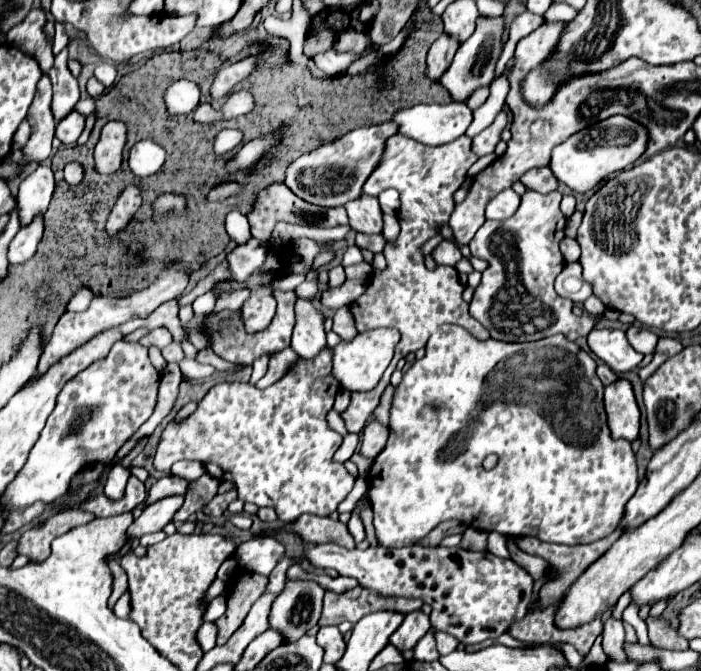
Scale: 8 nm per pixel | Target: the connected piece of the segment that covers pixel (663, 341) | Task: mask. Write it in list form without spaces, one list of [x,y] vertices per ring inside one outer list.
[[[659,338],[659,342],[657,342],[657,348],[655,348],[655,358],[647,364],[647,366],[643,366],[643,368],[639,368],[639,378],[645,382],[667,358],[671,358],[671,356],[675,356],[677,352],[681,352],[683,350],[683,346],[681,346],[681,342],[679,340],[675,340],[675,338]]]

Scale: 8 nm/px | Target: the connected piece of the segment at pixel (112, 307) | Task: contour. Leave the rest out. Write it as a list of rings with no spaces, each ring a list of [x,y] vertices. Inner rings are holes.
[[[169,268],[169,270],[161,272],[159,278],[147,290],[141,290],[123,298],[95,296],[95,300],[91,302],[89,310],[79,312],[79,314],[77,312],[65,312],[59,318],[59,322],[57,322],[57,326],[53,330],[53,336],[51,336],[51,340],[47,342],[47,346],[45,346],[45,350],[41,354],[41,360],[37,364],[37,372],[35,372],[33,380],[37,376],[41,376],[41,372],[47,372],[53,364],[57,364],[57,360],[61,360],[61,356],[69,356],[69,352],[75,352],[75,348],[79,348],[81,344],[87,344],[93,336],[105,332],[105,328],[119,326],[119,324],[123,324],[127,320],[133,320],[133,318],[147,318],[163,302],[181,296],[183,290],[185,290],[185,286],[187,286],[187,274]]]

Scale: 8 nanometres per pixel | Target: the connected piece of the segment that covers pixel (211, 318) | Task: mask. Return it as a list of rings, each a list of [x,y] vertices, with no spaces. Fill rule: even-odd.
[[[275,290],[273,292],[275,300],[277,300],[277,312],[269,324],[269,328],[261,330],[261,332],[245,332],[245,326],[241,322],[235,324],[227,324],[227,310],[221,312],[211,312],[203,318],[203,332],[211,338],[211,350],[221,356],[223,360],[229,362],[243,362],[243,364],[253,364],[257,358],[271,354],[275,350],[283,350],[291,344],[291,332],[295,328],[295,294],[293,292],[281,292]]]

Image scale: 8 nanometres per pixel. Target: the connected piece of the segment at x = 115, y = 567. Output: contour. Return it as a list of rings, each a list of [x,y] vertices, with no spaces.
[[[113,562],[109,568],[113,572],[113,592],[111,592],[111,598],[109,598],[109,608],[113,608],[113,604],[119,600],[119,596],[127,590],[127,574],[119,566],[119,562]]]

